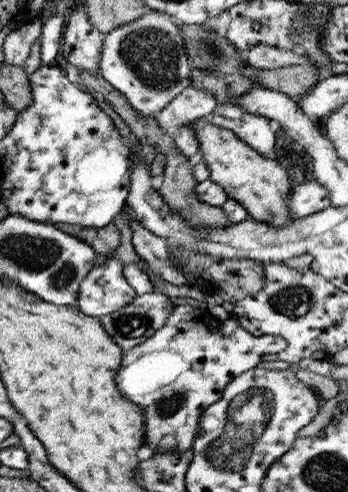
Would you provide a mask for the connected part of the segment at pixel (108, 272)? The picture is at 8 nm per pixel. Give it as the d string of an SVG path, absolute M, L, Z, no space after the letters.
M113 257L104 264L96 264L79 288L77 309L101 318L132 304L137 294L126 281L122 268L123 264Z

